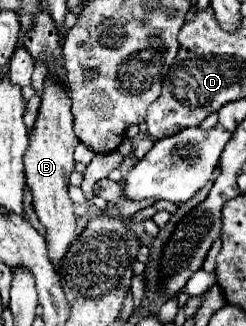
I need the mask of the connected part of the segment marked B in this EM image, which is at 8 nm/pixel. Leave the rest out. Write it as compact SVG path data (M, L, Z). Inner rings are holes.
M50 79L44 81L44 97L40 105L40 113L34 125L34 131L30 133L30 145L26 151L24 167L26 167L26 183L32 191L32 205L38 215L38 221L46 229L46 247L48 257L52 265L60 265L64 259L68 247L76 239L76 215L72 201L68 197L68 177L74 171L74 147L80 143L72 129L72 111L70 111L70 97L62 87L56 83L50 83Z

